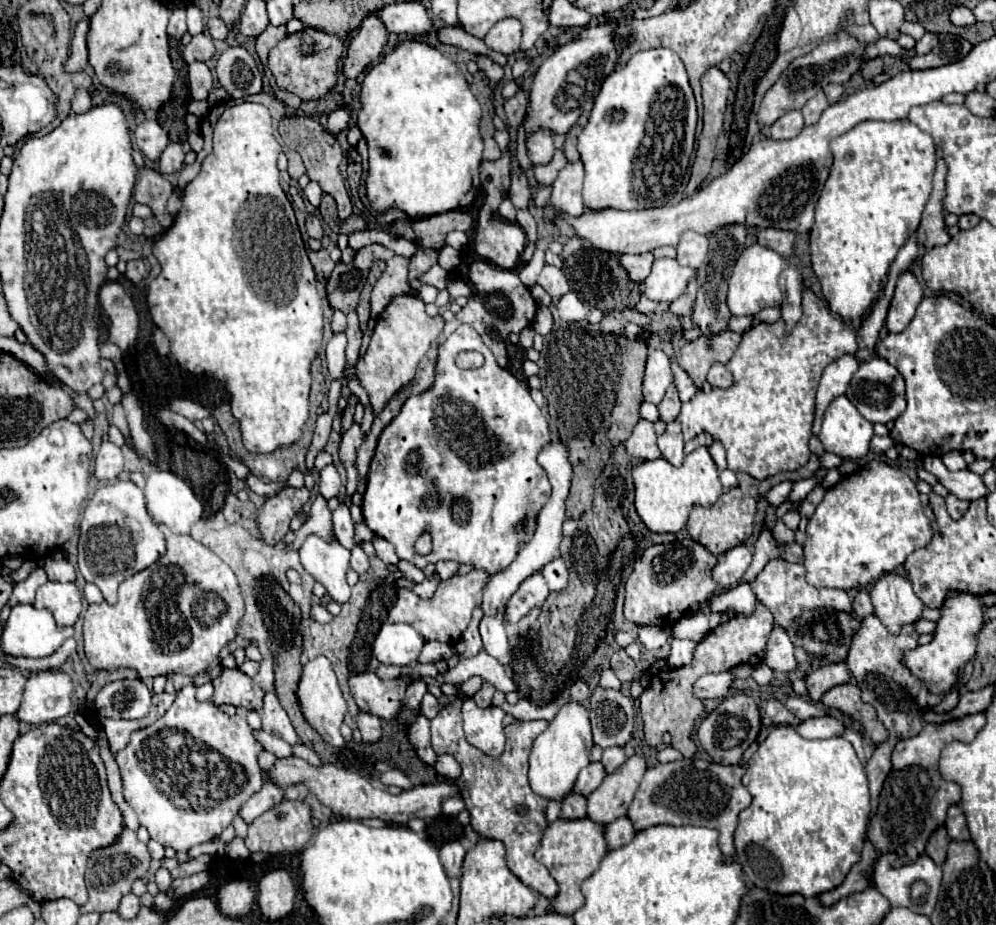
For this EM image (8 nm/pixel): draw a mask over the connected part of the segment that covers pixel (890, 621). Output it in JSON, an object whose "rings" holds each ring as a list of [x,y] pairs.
{"rings":[[[891,573],[883,575],[871,587],[871,601],[875,615],[893,635],[897,635],[903,625],[919,621],[925,609],[925,603],[915,595],[911,581]]]}

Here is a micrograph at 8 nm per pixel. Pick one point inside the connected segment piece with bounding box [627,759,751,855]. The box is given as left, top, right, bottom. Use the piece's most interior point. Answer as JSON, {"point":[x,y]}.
{"point":[685,792]}

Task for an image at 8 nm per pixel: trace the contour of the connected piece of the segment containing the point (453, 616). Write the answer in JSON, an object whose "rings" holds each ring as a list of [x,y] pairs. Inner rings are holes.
{"rings":[[[469,571],[467,575],[453,575],[447,581],[437,585],[437,591],[431,599],[421,599],[411,589],[397,591],[397,603],[389,611],[389,623],[407,623],[421,633],[425,641],[441,641],[441,643],[457,643],[463,631],[467,629],[473,609],[481,605],[483,589],[489,581],[489,573],[485,571]]]}

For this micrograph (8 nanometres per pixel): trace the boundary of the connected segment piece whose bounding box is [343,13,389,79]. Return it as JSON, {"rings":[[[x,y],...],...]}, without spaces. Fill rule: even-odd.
{"rings":[[[373,13],[367,15],[361,23],[359,33],[349,43],[347,57],[343,61],[345,77],[357,79],[357,75],[383,53],[387,41],[389,41],[389,31],[385,29],[385,23]]]}

